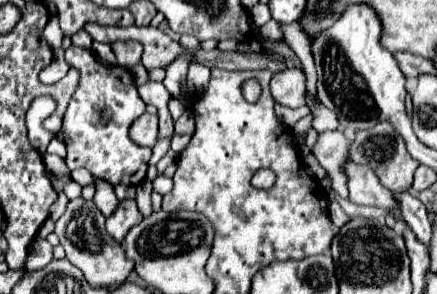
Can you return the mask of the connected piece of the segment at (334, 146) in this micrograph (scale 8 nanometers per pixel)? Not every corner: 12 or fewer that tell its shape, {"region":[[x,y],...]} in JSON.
{"region":[[341,130],[321,132],[313,156],[347,198],[347,138]]}

